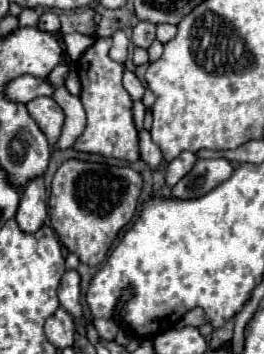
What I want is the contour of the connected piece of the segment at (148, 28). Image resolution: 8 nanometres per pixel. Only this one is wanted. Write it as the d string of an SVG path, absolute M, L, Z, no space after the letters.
M139 22L133 28L133 44L139 48L149 48L155 40L155 24L151 22Z

